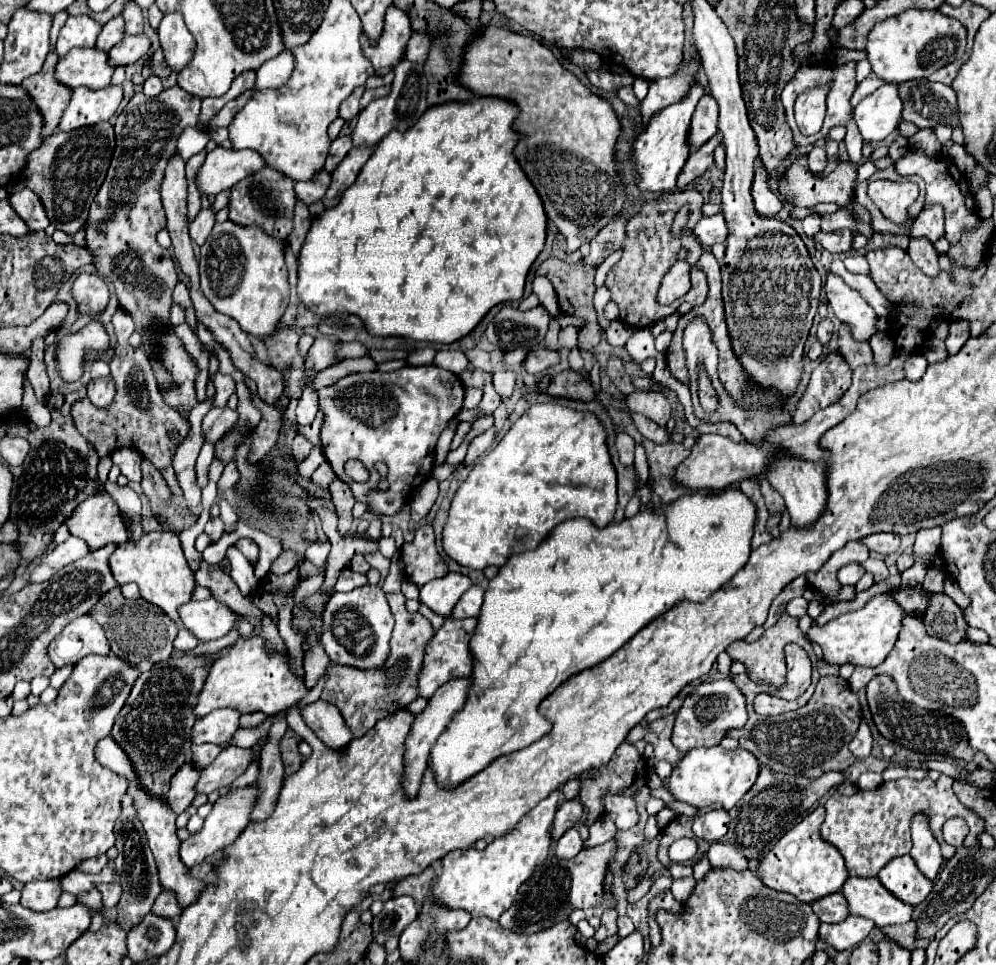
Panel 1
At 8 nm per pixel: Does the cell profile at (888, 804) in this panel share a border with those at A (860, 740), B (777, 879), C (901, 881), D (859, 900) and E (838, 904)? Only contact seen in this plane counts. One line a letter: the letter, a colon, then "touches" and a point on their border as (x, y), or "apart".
A: apart
B: touches (831, 843)
C: touches (889, 861)
D: touches (862, 876)
E: apart

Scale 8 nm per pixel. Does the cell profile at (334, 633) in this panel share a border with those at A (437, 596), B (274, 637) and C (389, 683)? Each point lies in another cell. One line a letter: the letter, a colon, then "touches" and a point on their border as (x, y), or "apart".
A: apart
B: apart
C: touches (389, 640)

